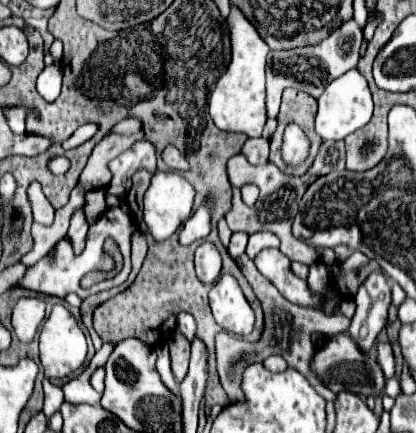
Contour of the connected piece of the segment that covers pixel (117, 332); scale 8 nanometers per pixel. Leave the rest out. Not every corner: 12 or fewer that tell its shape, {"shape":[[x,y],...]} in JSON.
{"shape":[[147,243],[133,285],[95,309],[113,343],[157,345],[187,311],[217,335],[211,287],[193,269],[197,243]]}

